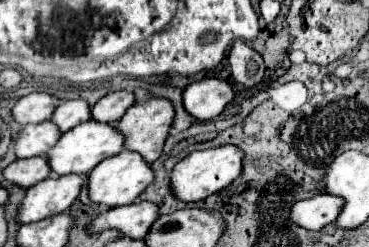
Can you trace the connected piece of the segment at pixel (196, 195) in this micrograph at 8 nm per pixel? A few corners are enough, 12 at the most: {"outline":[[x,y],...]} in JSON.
{"outline":[[233,144],[191,152],[173,168],[179,200],[199,202],[241,174]]}

